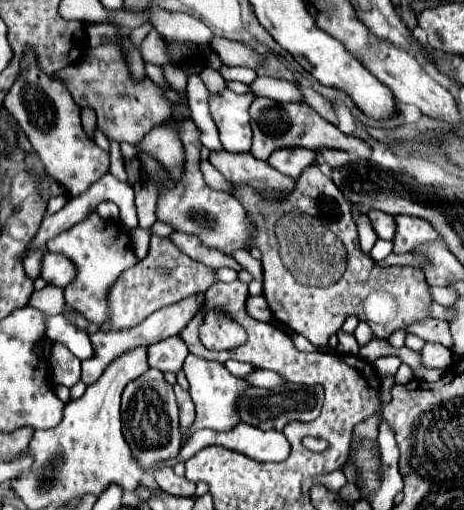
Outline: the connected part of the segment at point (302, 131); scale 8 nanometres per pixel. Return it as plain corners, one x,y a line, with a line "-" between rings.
256,97
250,105
250,127
254,133
250,153
260,161
266,161
276,149
294,147
294,145
306,147
306,149
316,149
320,145
334,147
334,149
354,149
362,159
370,157
370,147
362,139
344,135
336,125
322,119
306,103
280,103
268,97

